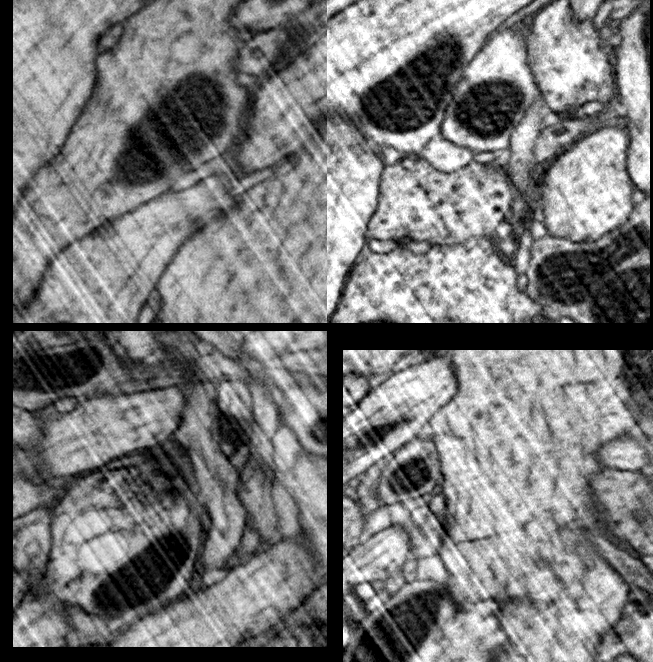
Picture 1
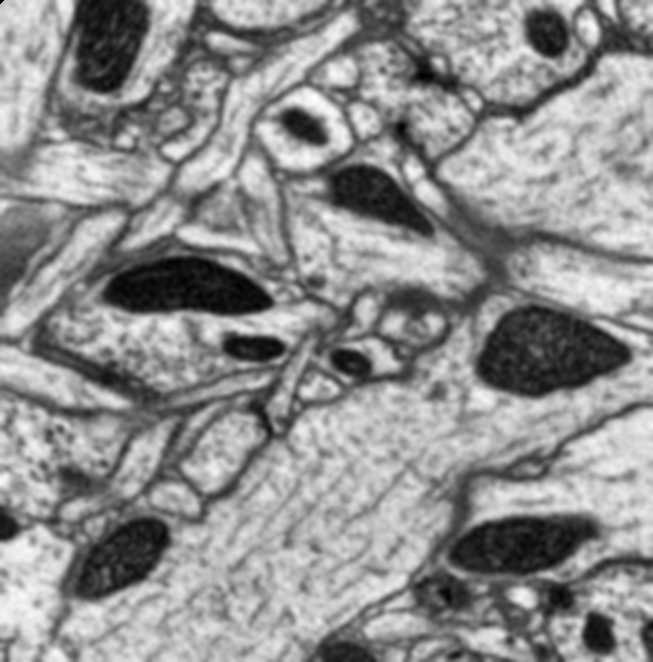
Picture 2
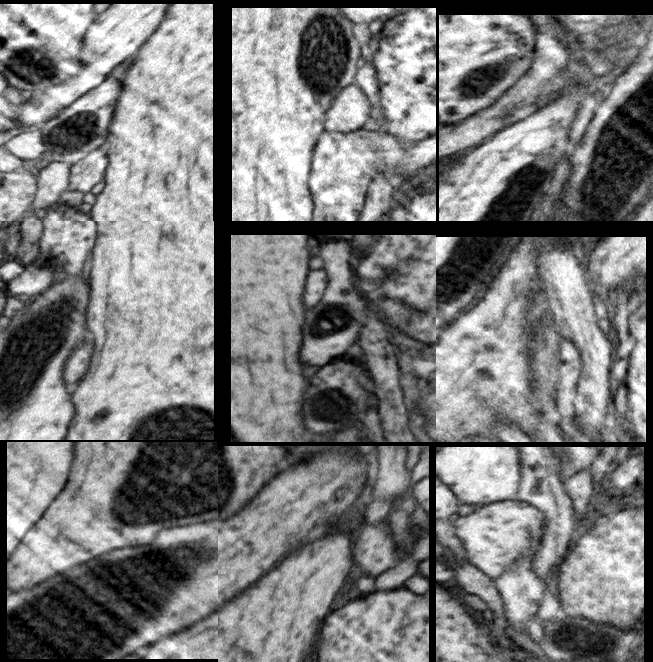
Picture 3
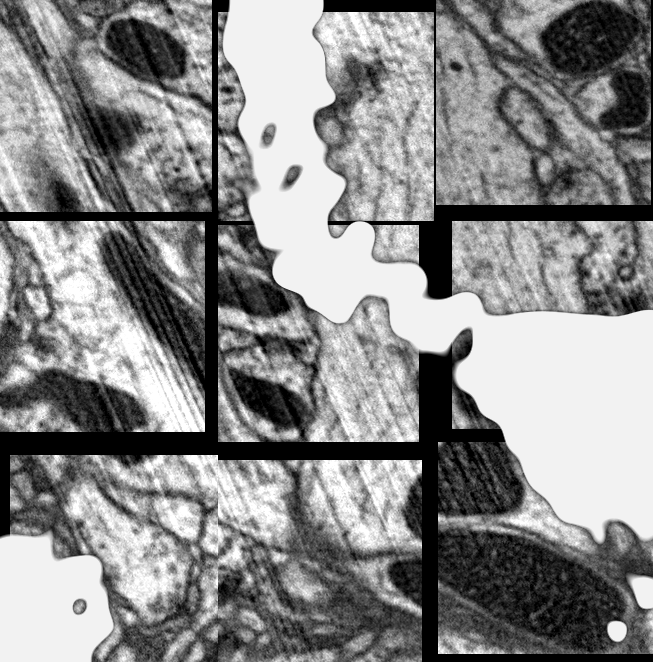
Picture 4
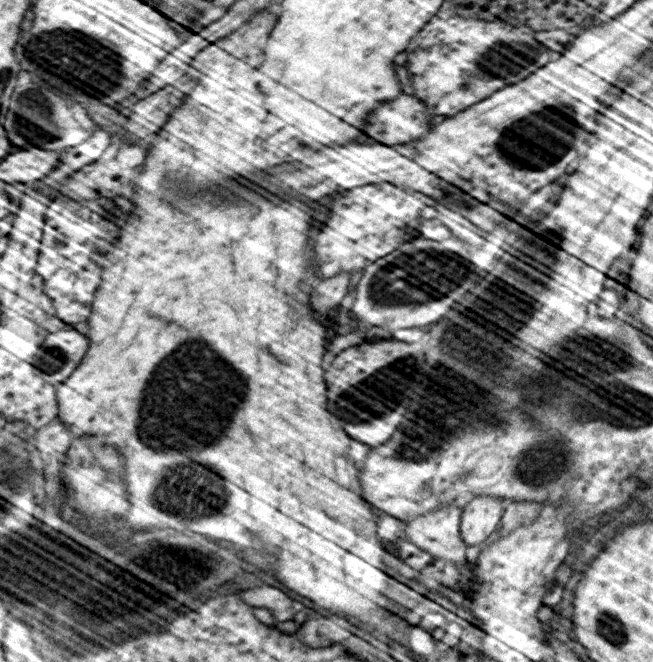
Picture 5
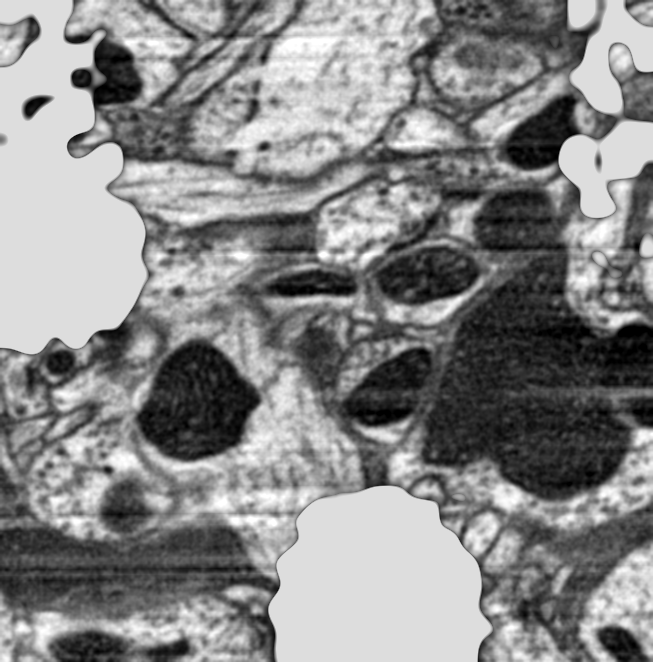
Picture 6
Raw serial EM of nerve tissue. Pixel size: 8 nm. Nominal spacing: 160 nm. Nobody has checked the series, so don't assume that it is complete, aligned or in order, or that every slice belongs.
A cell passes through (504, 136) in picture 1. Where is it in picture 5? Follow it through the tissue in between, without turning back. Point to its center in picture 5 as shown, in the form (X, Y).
(481, 518)

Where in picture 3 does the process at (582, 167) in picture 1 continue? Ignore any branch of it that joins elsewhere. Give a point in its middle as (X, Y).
(618, 570)

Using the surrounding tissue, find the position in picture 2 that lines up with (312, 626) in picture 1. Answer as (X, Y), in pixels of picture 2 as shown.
(106, 127)

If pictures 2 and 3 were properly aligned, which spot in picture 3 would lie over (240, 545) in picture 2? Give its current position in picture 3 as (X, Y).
(252, 117)

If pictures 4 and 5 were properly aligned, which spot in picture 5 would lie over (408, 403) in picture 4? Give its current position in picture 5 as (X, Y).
(227, 399)

